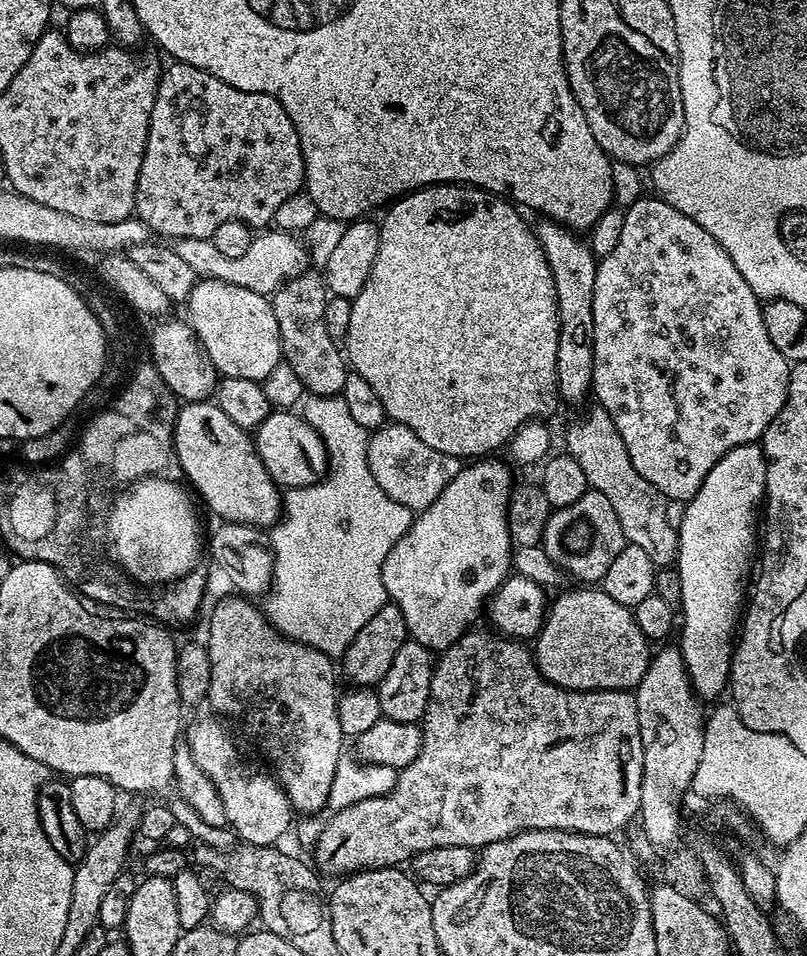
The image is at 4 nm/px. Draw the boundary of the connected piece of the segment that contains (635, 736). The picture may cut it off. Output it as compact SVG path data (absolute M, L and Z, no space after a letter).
M469 630L439 653L432 669L430 698L428 709L424 711L422 737L418 758L405 768L399 769L396 784L385 796L375 796L348 808L342 808L332 814L328 825L320 828L320 837L316 840L317 869L329 868L336 878L347 878L357 872L369 872L371 868L394 868L411 861L413 856L438 846L466 846L477 850L516 836L519 832L534 830L554 830L555 832L577 832L583 836L615 837L628 823L635 821L640 814L642 798L642 778L644 777L644 751L642 734L638 730L638 706L636 697L628 690L597 690L595 692L572 692L560 688L540 675L533 653L528 652L519 640L505 638L500 634Z

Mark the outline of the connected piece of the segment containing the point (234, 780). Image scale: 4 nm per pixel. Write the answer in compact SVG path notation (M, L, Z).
M211 718L200 723L194 730L188 746L199 768L210 778L218 790L226 809L227 825L243 842L271 846L288 830L294 809L283 788L273 777L248 772L240 754L221 721Z

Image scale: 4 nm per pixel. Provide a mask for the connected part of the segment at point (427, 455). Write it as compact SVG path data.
M395 422L385 423L383 428L377 428L369 435L368 461L370 470L384 493L394 498L394 502L411 508L416 514L435 502L438 494L446 490L446 486L460 473L462 467L461 457L442 454L426 446L426 442L418 438L418 434L414 434L404 424Z

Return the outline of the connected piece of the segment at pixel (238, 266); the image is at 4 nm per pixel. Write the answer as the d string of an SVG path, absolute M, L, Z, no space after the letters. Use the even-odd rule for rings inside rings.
M264 230L253 235L249 248L238 258L230 258L228 255L222 254L222 250L218 250L218 246L214 246L211 238L207 240L202 238L177 240L174 247L177 254L190 265L190 270L196 272L197 277L230 282L234 286L254 290L260 296L267 297L276 293L288 280L303 273L310 264L309 252L303 239L297 238L291 232L279 230Z

